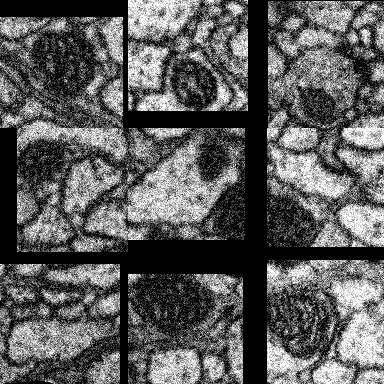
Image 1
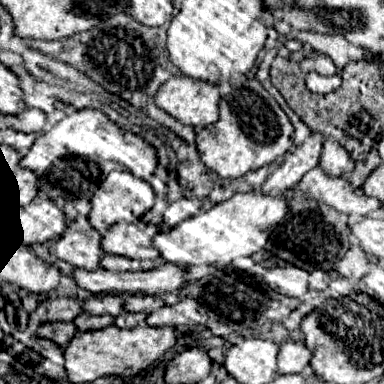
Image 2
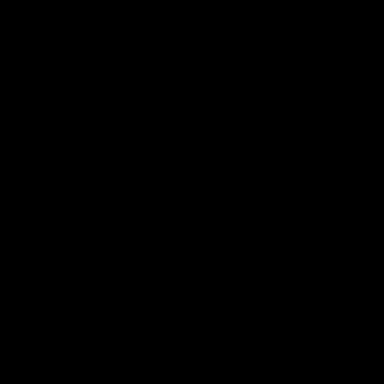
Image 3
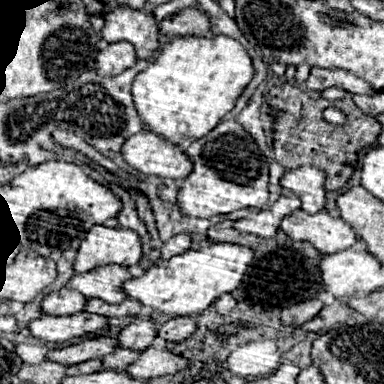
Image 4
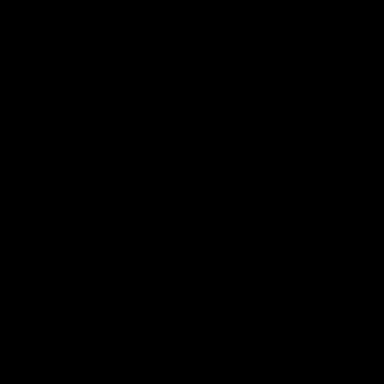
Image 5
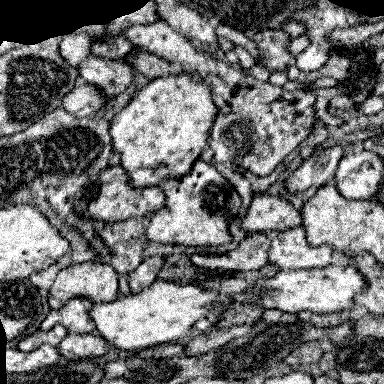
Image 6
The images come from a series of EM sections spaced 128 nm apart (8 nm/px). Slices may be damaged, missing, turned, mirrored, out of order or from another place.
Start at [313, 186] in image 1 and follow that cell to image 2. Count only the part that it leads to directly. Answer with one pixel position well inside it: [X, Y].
[336, 192]

